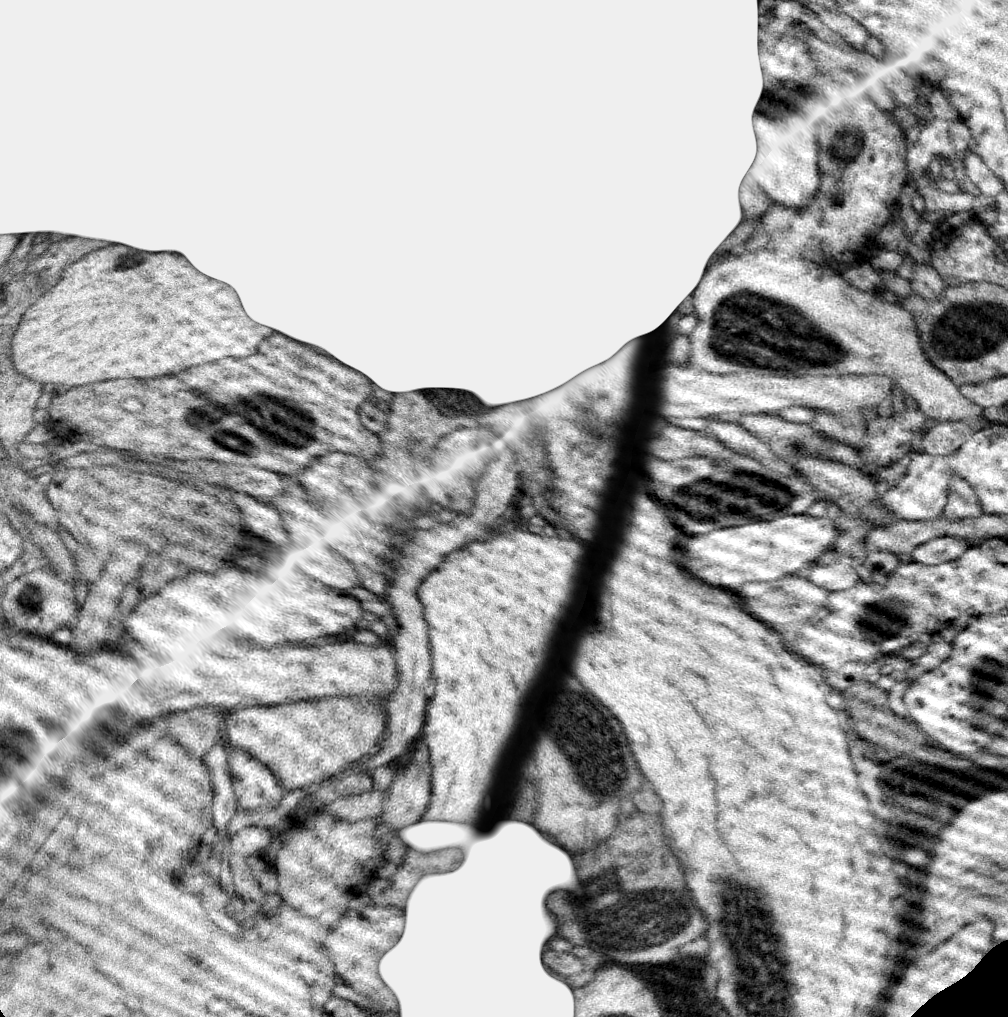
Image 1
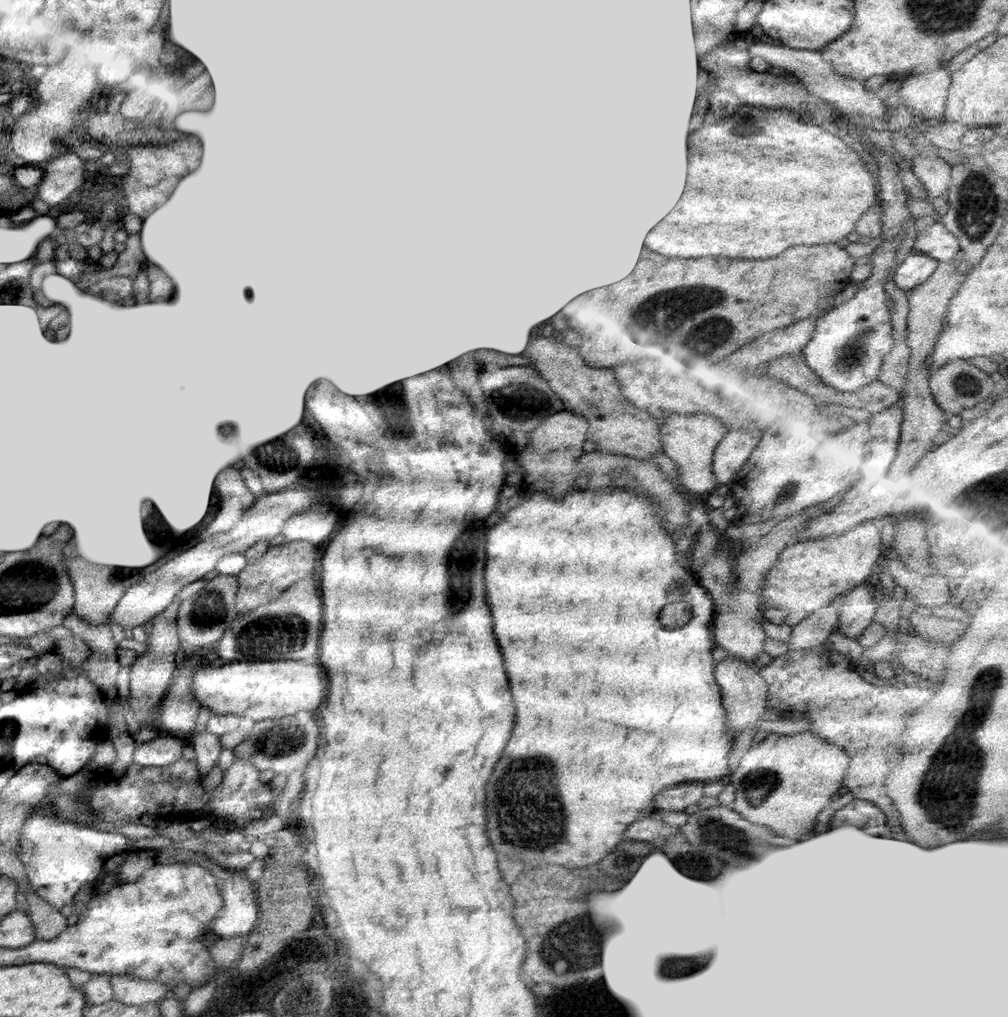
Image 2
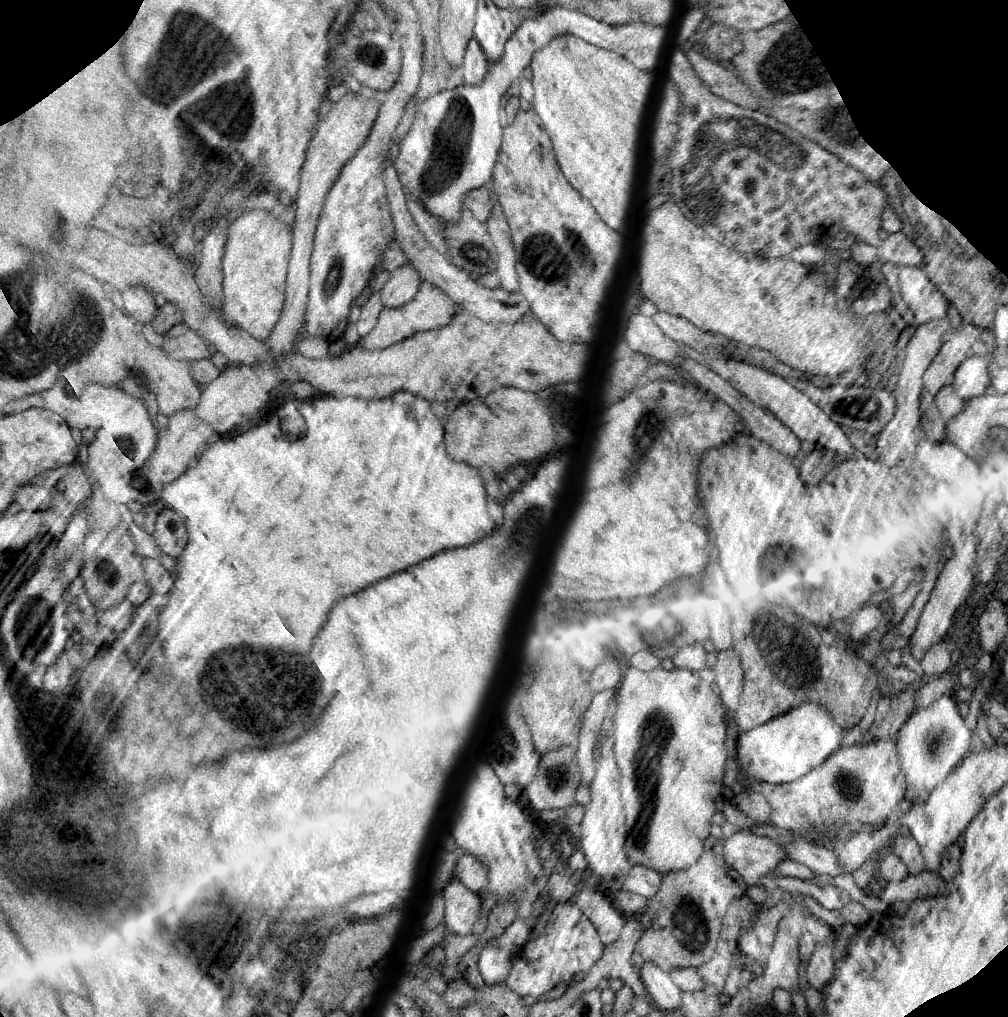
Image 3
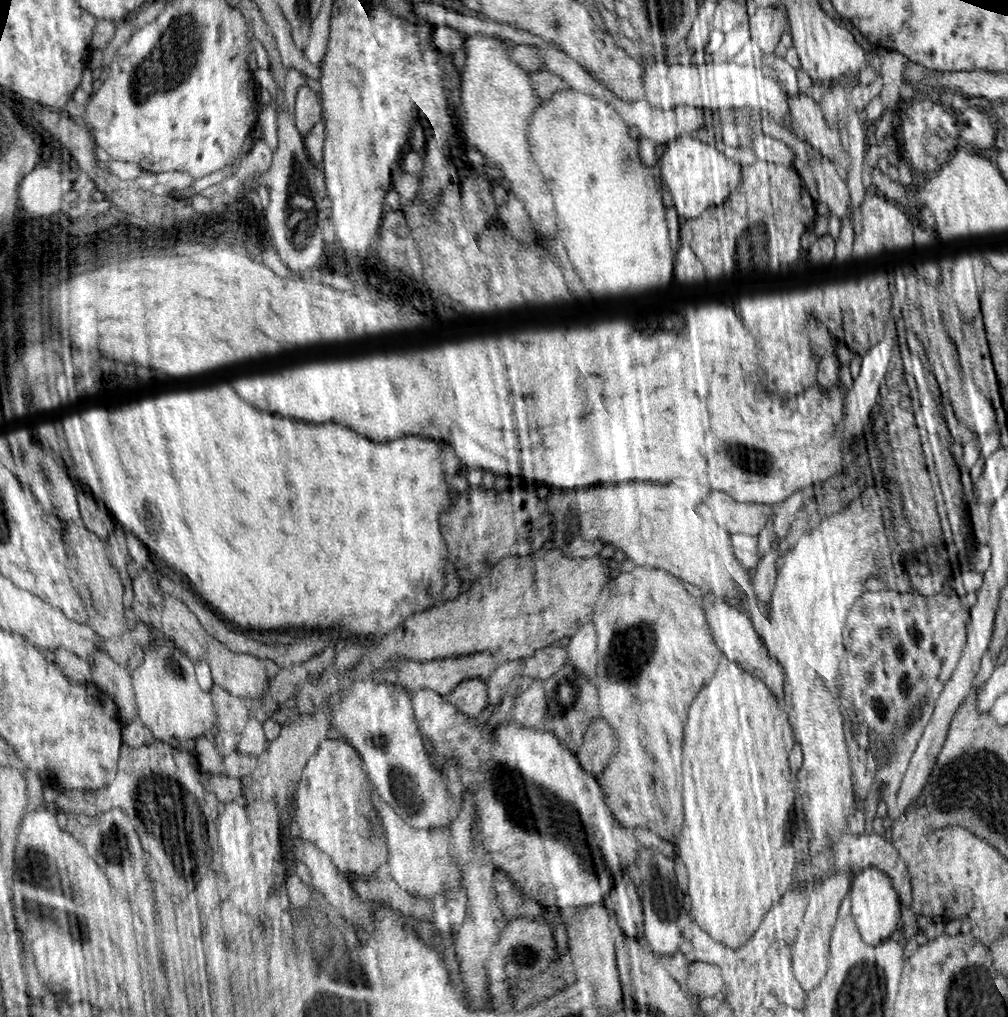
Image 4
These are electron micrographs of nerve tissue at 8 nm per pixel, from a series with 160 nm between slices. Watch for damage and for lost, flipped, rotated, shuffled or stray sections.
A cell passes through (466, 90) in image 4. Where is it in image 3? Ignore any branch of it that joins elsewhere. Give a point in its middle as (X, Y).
(602, 829)

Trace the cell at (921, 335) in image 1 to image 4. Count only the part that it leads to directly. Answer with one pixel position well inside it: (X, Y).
(518, 0)

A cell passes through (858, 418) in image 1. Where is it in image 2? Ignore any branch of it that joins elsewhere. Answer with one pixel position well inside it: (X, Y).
(150, 675)

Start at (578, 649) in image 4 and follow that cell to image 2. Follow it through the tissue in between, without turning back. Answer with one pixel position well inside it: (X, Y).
(784, 341)

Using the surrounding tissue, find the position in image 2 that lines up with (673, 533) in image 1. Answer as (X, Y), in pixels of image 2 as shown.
(338, 648)

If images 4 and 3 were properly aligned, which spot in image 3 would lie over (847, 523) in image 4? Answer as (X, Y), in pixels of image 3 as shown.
(757, 324)

